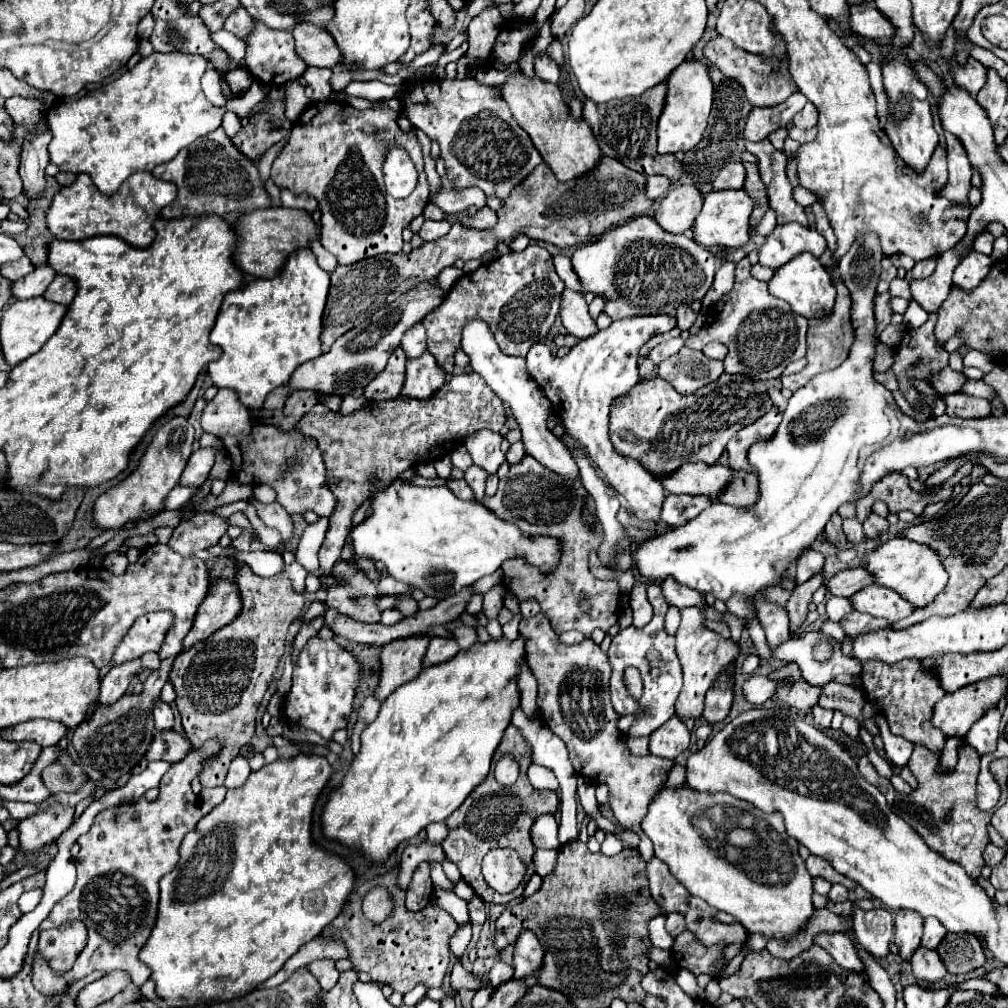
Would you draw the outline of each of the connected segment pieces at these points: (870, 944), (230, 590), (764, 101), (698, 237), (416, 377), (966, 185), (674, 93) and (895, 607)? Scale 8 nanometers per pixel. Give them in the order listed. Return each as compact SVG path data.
M853 905L851 909L853 929L859 943L877 957L887 955L889 943L893 937L893 915L885 909L871 909L863 911L861 907Z
M227 581L213 583L209 595L197 609L191 631L183 639L183 649L189 649L189 645L195 645L197 641L205 641L215 631L235 621L241 615L241 609L243 609L241 593L235 583Z
M717 37L717 39L709 41L707 47L703 49L703 53L725 77L735 79L743 87L745 97L749 99L749 103L753 107L775 107L791 95L791 87L795 85L793 81L769 81L769 73L773 71L773 65L777 65L777 61L761 61L761 57L753 57L751 53L745 53L743 49L737 49L725 37Z
M745 189L711 191L705 195L703 209L693 223L693 239L705 247L715 247L715 245L723 245L727 249L743 247L749 241L751 211L753 211L753 199L745 193Z
M425 349L425 353L417 359L407 361L407 377L401 395L425 399L431 397L445 383L445 371L437 363L437 359Z
M945 133L947 139L947 165L949 165L949 181L945 185L945 189L941 191L947 199L951 199L955 205L965 207L969 205L969 191L971 191L971 165L969 159L965 157L965 149L961 149L961 143L955 137L949 137L949 133Z
M699 61L681 63L671 75L667 83L667 99L663 113L659 117L659 153L677 153L693 149L707 127L707 119L713 105L713 83L705 65Z
M869 585L851 597L855 611L869 613L873 617L883 617L887 621L899 621L913 613L913 605L903 599L897 591L883 585Z

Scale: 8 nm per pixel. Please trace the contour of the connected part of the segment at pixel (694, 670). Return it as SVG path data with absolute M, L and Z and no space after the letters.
M697 607L681 609L681 627L677 631L677 655L679 655L679 661L683 667L683 689L681 689L677 703L675 703L677 717L691 717L691 719L701 717L703 697L705 697L707 689L717 679L717 673L725 665L735 661L741 651L741 645L737 641L723 639L721 635L707 629L703 621L705 621L705 617L703 617L701 609L697 609Z

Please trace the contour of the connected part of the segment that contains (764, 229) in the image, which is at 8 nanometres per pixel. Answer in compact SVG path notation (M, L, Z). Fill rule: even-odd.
M769 209L763 217L763 221L757 225L757 229L753 229L755 235L769 235L773 229L777 227L777 213L773 209Z

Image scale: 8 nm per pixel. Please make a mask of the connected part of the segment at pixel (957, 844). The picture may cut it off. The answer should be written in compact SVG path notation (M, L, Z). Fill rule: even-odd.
M915 745L913 755L909 759L911 773L919 781L919 787L911 795L903 795L893 789L889 779L879 777L875 767L869 763L869 759L863 755L859 759L859 771L863 779L871 785L875 785L887 799L889 807L903 817L913 829L925 839L929 847L933 847L937 853L949 857L951 861L957 861L973 879L979 877L983 867L983 849L989 843L987 825L993 817L991 811L981 811L977 807L977 775L979 775L979 755L971 745L963 745L957 749L957 765L953 771L939 773L941 765L941 753L929 753L927 747Z

